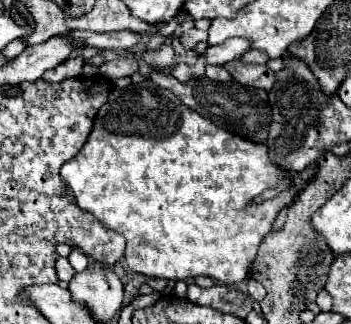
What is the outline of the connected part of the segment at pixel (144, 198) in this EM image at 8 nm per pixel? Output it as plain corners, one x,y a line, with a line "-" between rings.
152,82
132,84
126,90
114,88
108,102
100,108
82,150
60,168
60,176
72,188
78,206
126,238
124,258
134,272
166,280
208,276
222,284
240,284
246,278
250,262
256,258
264,236
272,230
276,216
296,200
298,190
314,174
316,166
308,166
308,170
292,177
288,190
254,204
258,194
274,188
282,178
290,178
290,174
272,164
264,144
232,136
228,130
196,114
196,110
188,110
170,90
158,88

